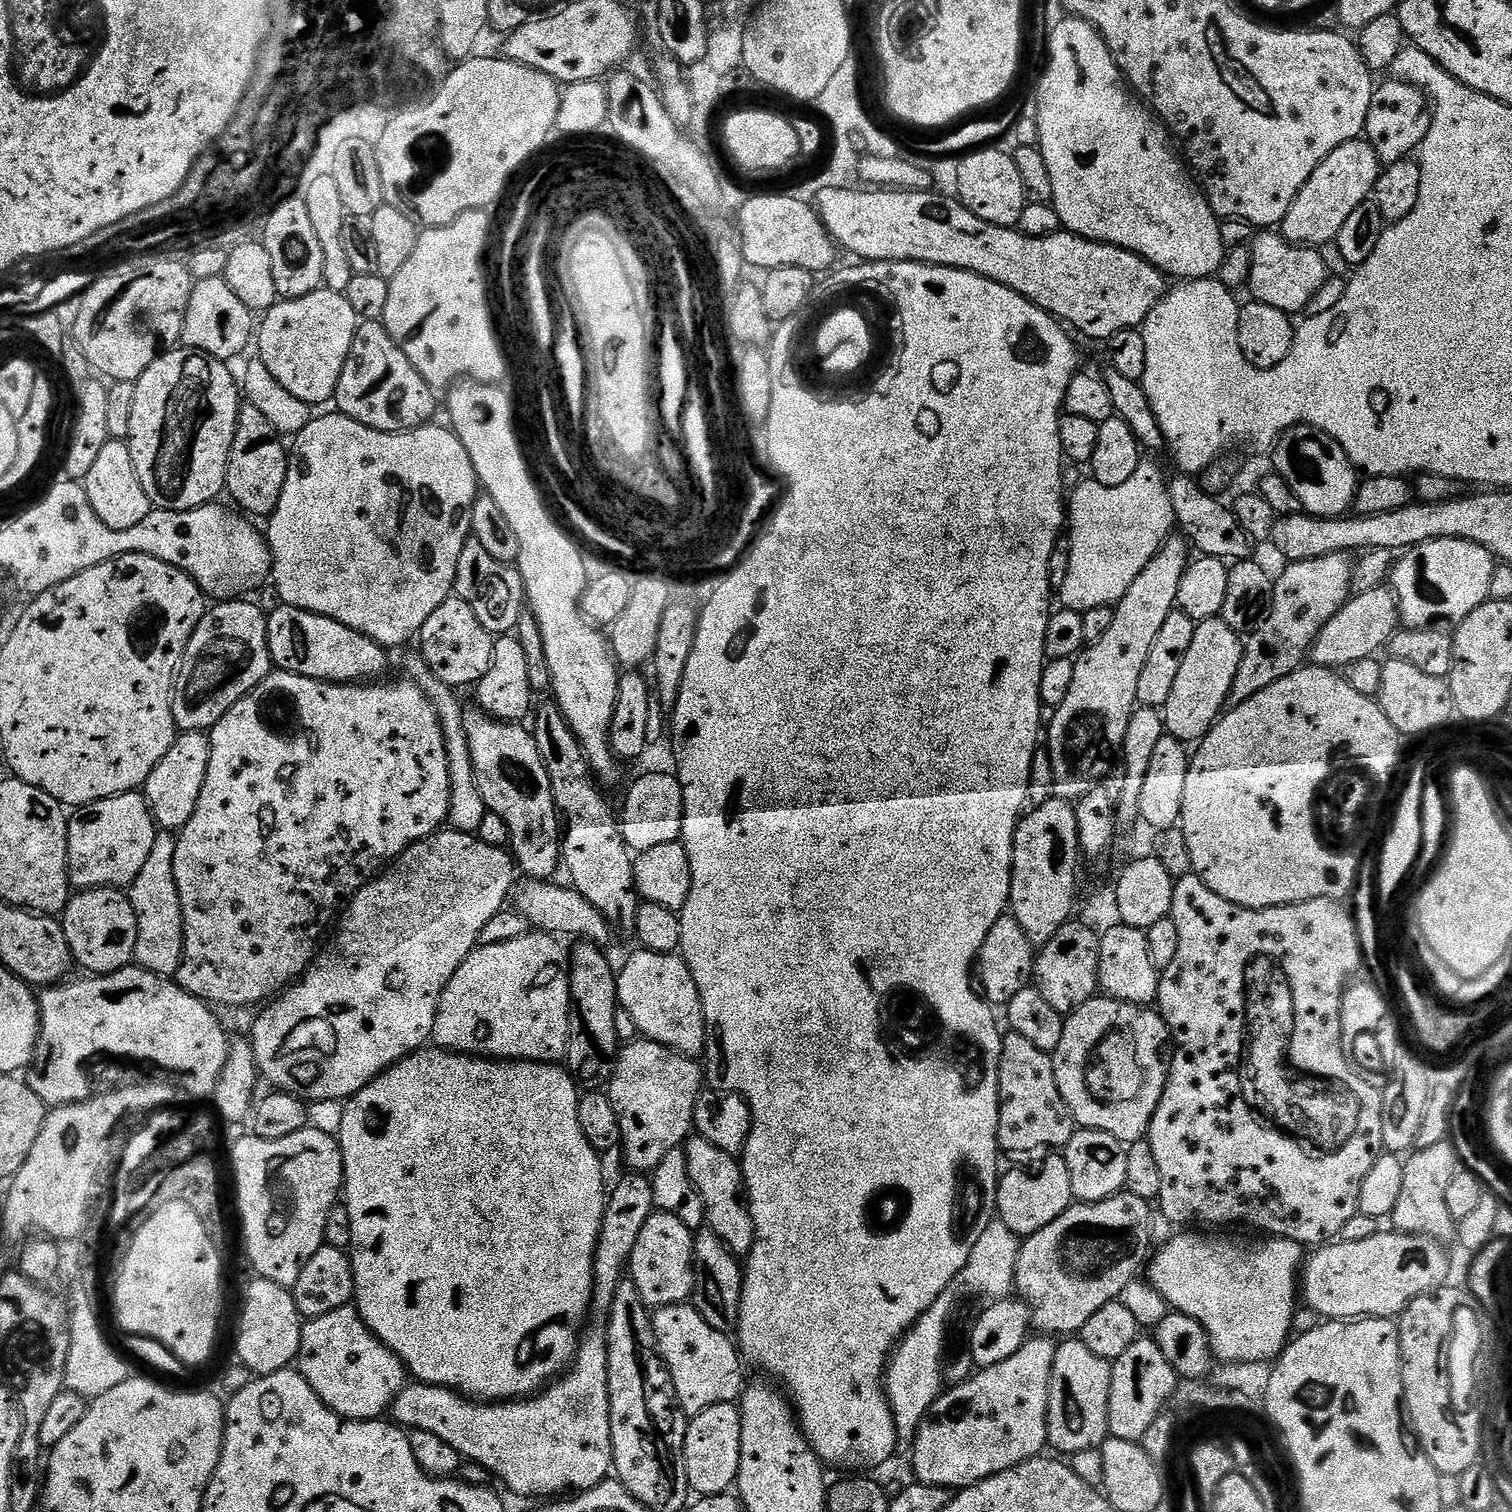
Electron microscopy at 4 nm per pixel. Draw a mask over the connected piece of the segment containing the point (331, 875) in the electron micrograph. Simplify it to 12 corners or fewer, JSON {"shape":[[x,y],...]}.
{"shape":[[269,672],[316,740],[244,756],[179,829],[184,953],[263,1005],[445,827],[412,680]]}

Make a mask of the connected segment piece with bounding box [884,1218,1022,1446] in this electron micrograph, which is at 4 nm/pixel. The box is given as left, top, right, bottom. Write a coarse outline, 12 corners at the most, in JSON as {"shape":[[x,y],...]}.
{"shape":[[993,1218],[893,1348],[884,1386],[908,1446],[946,1384],[960,1300],[1011,1297],[1021,1237]]}

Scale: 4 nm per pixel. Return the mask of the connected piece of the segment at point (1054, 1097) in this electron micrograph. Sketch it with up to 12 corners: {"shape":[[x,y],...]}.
{"shape":[[1009,1031],[1001,1153],[1063,1150],[1078,1125],[1051,1055]]}

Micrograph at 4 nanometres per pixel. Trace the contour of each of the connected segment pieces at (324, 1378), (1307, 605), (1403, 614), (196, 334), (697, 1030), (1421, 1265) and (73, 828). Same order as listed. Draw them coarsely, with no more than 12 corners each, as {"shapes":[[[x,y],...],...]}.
{"shapes":[[[352,1306],[303,1325],[298,1370],[345,1420],[381,1419],[402,1361]],[[1293,560],[1243,641],[1228,708],[1298,671],[1353,561]],[[1431,540],[1395,561],[1405,629],[1458,625],[1490,599],[1498,561]],[[223,277],[195,281],[181,345],[230,362],[254,328]],[[636,950],[616,998],[643,1039],[705,1055],[702,998],[679,955]],[[1381,1230],[1317,1247],[1325,1321],[1396,1318],[1448,1276],[1445,1245]],[[141,791],[77,809],[76,890],[127,889],[158,825]]]}

